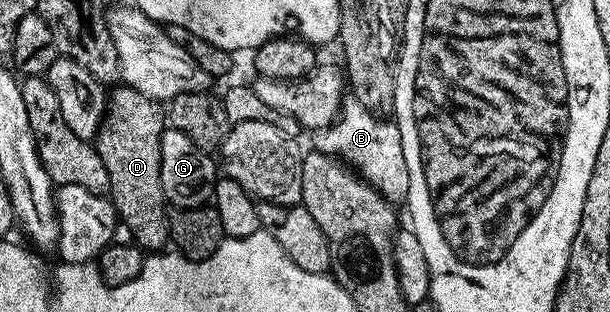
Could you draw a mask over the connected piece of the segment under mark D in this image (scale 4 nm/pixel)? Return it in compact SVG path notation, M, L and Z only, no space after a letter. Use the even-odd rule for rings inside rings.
M125 83L119 84L113 92L106 102L106 115L96 138L100 159L104 167L108 167L108 196L114 202L119 222L126 224L127 231L134 236L131 237L133 244L143 251L158 251L165 246L162 244L170 241L170 224L166 221L168 202L160 183L162 134L168 122L163 106L148 95Z

